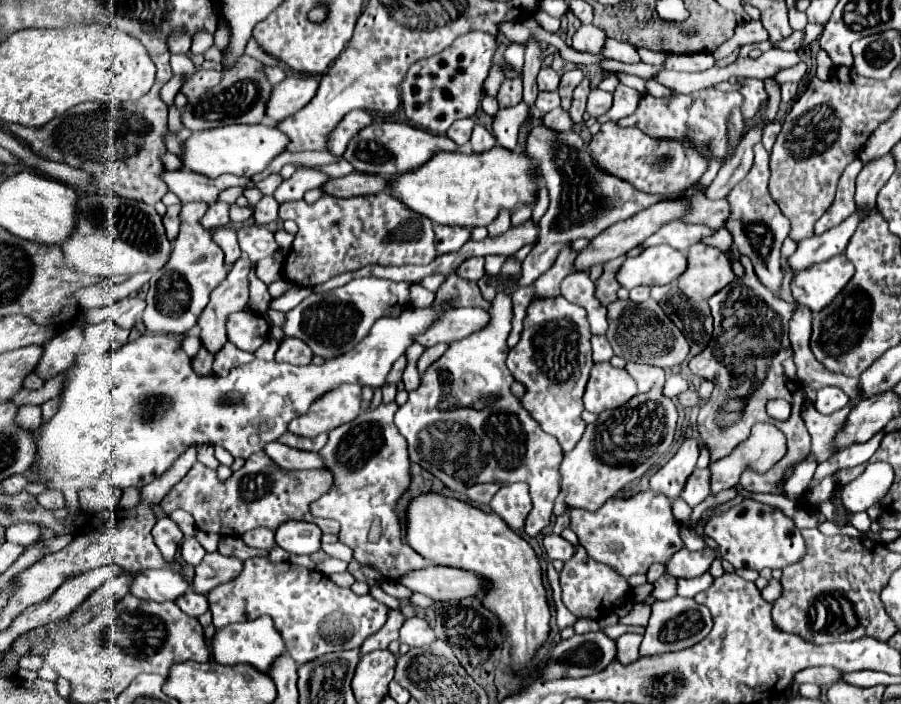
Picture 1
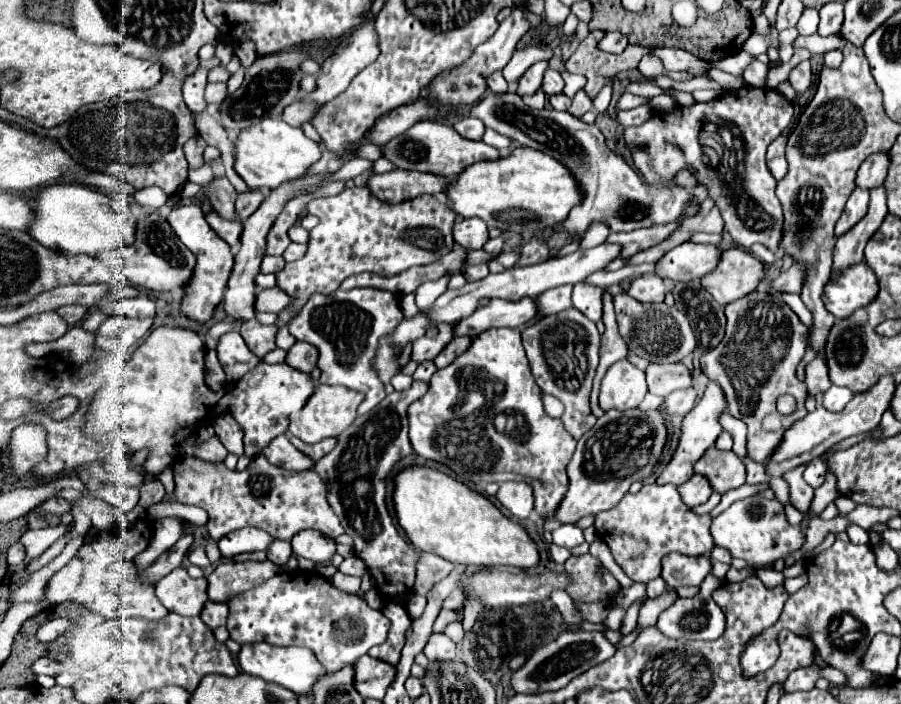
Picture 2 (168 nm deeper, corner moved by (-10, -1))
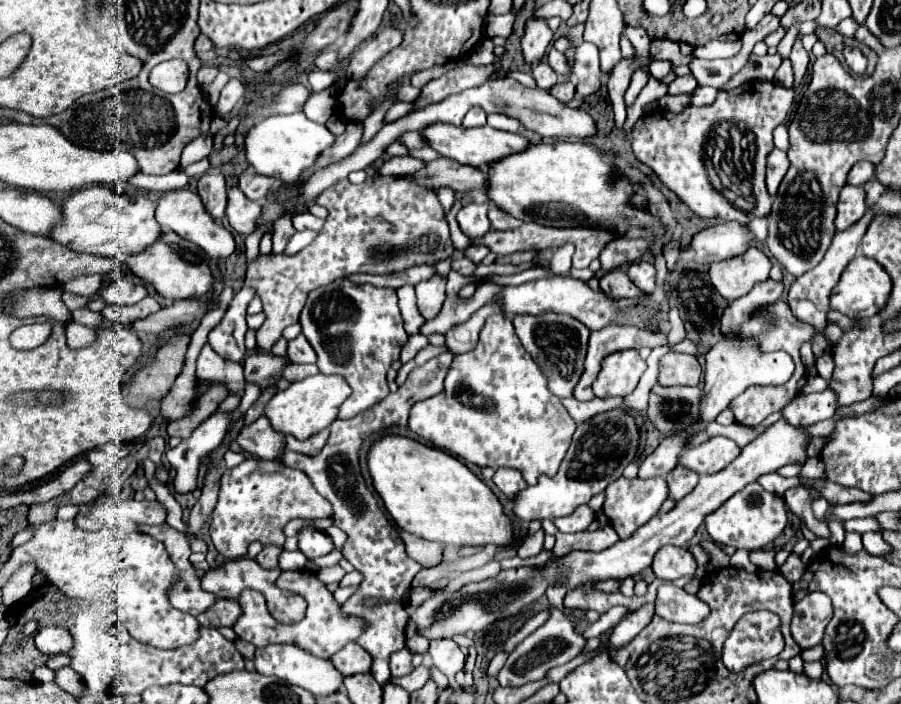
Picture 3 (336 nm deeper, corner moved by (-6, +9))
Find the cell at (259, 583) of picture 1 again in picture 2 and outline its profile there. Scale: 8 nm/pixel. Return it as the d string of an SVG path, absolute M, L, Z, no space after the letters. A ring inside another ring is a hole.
M280 571L268 583L254 587L252 591L244 591L236 595L236 599L228 599L228 631L230 637L244 645L256 641L268 641L272 645L304 645L314 651L316 659L324 665L326 671L338 671L348 663L356 663L362 655L368 653L370 647L384 643L388 639L390 623L380 609L372 609L362 595L350 595L336 589L328 579L318 575L316 571Z

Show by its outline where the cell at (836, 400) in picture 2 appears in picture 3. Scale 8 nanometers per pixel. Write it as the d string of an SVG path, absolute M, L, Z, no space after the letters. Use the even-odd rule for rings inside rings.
M826 389L822 393L800 393L782 409L782 417L794 427L814 425L836 413L836 395Z

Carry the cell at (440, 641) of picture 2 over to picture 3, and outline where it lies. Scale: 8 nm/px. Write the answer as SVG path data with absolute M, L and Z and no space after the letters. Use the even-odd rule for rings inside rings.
M436 639L430 641L430 661L434 667L438 667L444 675L454 677L458 671L464 669L466 655L452 639Z

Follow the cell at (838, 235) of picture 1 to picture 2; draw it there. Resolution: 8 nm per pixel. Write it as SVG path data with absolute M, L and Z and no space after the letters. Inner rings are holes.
M794 263L788 271L782 271L778 279L774 279L772 287L778 291L800 293L800 283L804 283L804 271L800 271L800 267L796 267L796 263Z

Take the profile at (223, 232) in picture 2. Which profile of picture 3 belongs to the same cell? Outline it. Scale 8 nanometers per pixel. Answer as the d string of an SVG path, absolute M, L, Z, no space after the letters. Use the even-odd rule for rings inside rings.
M210 169L206 171L200 179L198 179L198 195L204 201L206 211L216 219L222 221L224 219L224 211L226 211L226 203L228 203L228 187L226 187L226 179L220 171Z

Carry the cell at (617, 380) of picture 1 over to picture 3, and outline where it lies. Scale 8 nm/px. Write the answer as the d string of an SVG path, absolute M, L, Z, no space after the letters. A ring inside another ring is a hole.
M634 349L610 353L602 361L602 369L592 385L596 397L626 397L638 385L646 371L644 359Z

